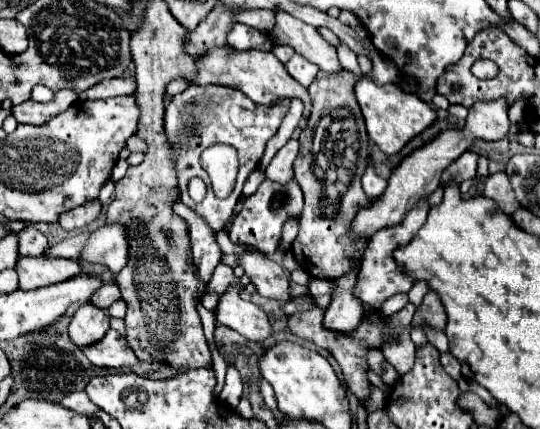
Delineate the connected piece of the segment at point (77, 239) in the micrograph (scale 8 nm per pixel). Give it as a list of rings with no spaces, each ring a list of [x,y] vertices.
[[[78,233],[74,237],[68,237],[52,247],[48,247],[44,251],[44,257],[48,257],[48,259],[76,259],[80,255],[86,239],[88,239],[88,233]]]

